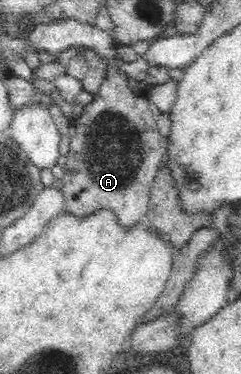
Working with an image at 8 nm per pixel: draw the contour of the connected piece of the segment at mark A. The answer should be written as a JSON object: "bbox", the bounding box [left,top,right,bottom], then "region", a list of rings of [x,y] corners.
{"bbox":[61,62,162,230],"region":[[[108,62],[107,65],[107,75],[95,92],[94,100],[83,107],[83,113],[76,120],[69,123],[70,151],[63,160],[64,186],[61,192],[66,213],[84,218],[92,216],[96,210],[108,210],[116,216],[120,227],[128,230],[140,224],[148,211],[151,187],[162,164],[162,140],[156,126],[160,111],[148,100],[142,87],[133,84],[116,65]]]}

